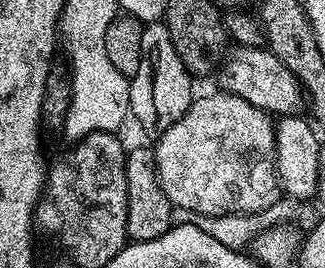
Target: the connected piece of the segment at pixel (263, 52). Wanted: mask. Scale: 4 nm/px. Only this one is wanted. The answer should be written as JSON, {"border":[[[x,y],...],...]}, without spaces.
{"border":[[[228,47],[218,61],[217,72],[218,68],[218,87],[222,91],[228,92],[230,96],[241,98],[245,102],[257,106],[262,112],[274,114],[279,118],[296,115],[297,108],[295,107],[301,104],[301,89],[293,73],[266,47]]]}

